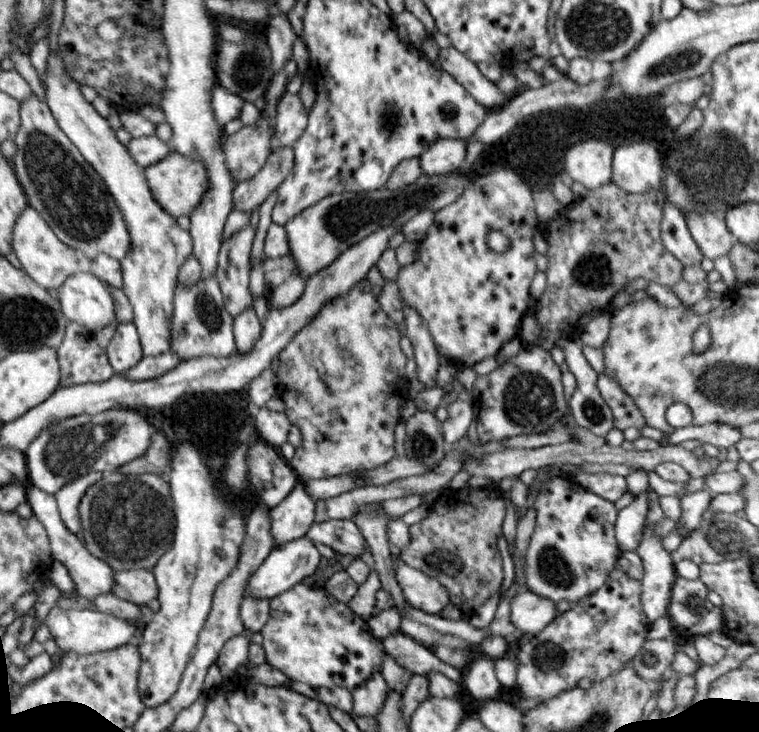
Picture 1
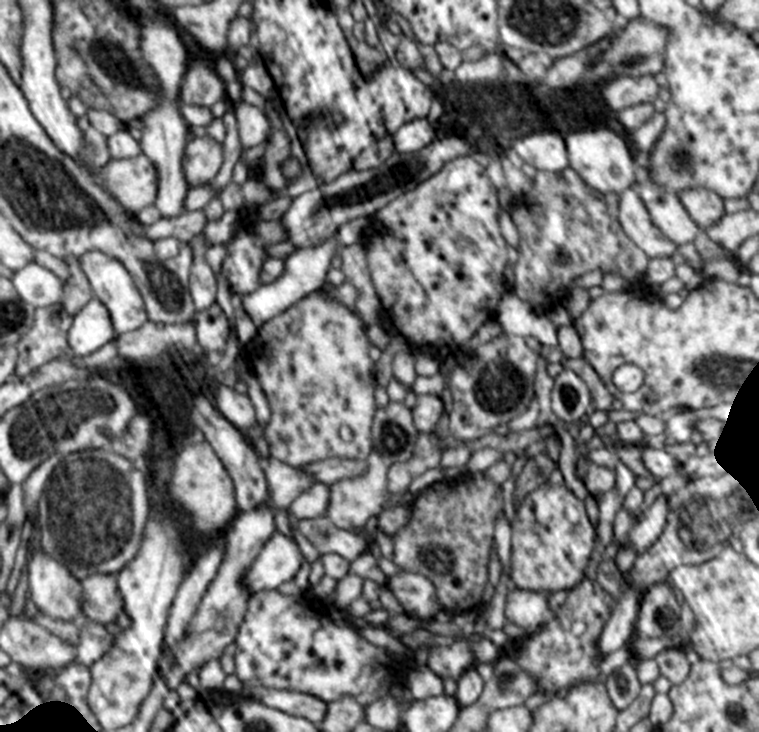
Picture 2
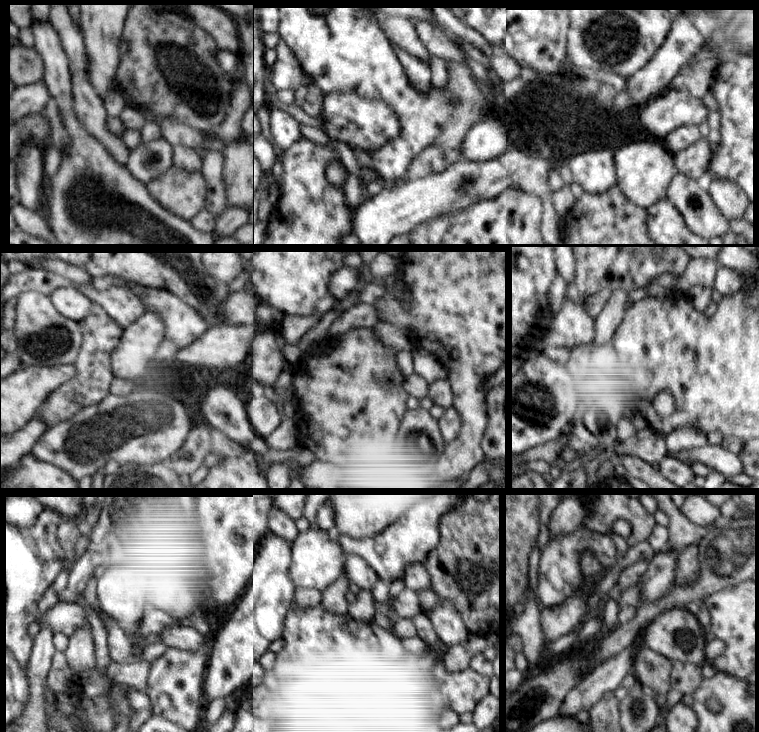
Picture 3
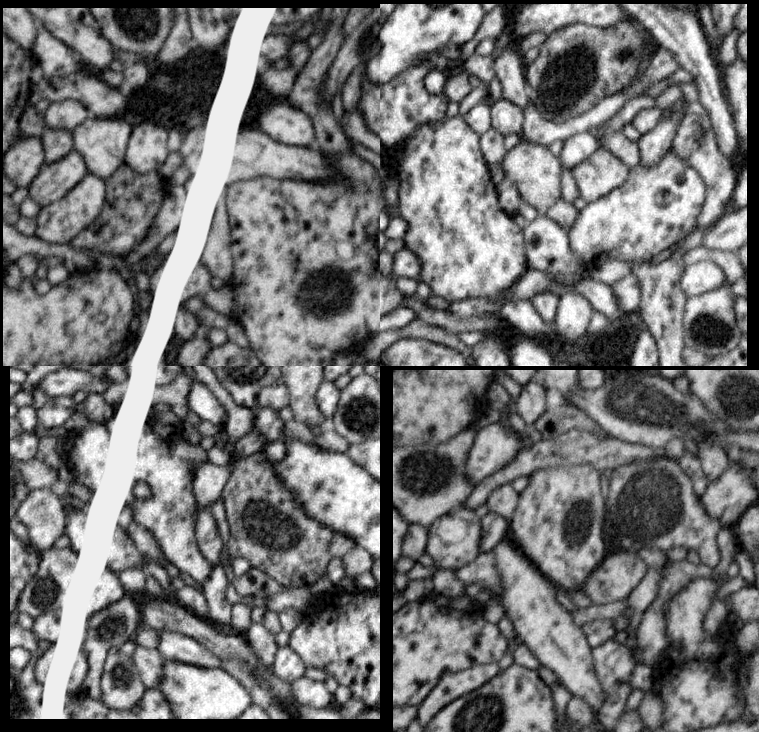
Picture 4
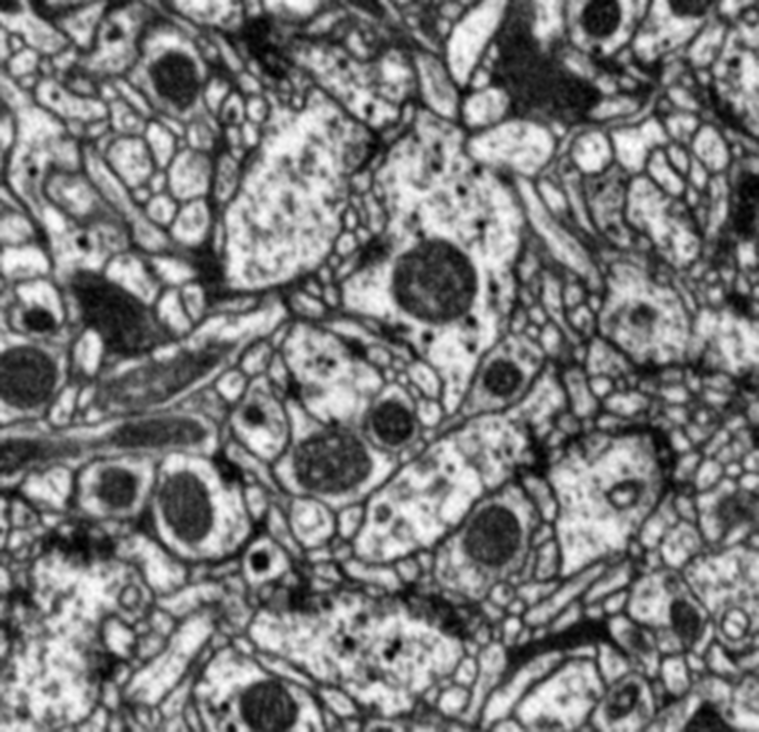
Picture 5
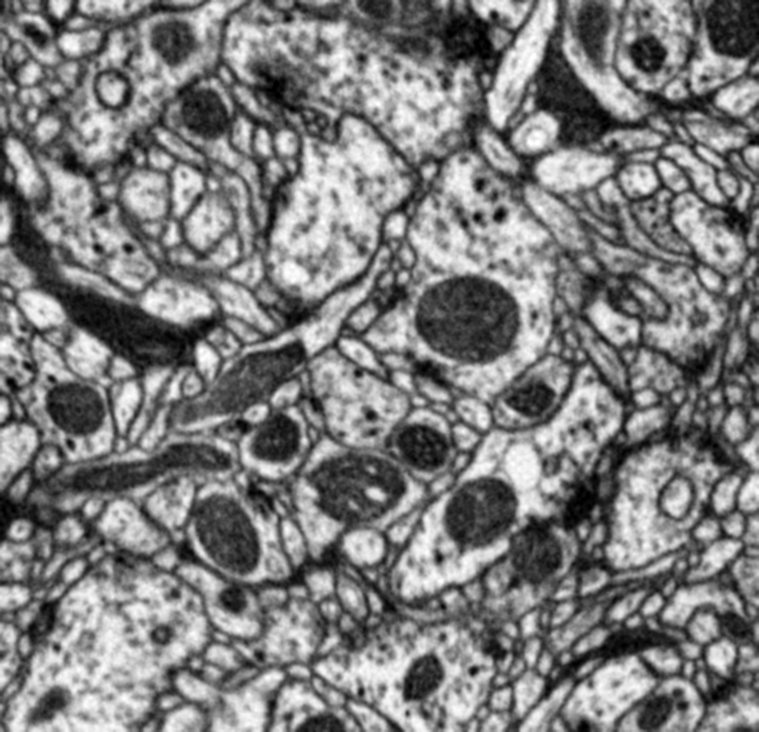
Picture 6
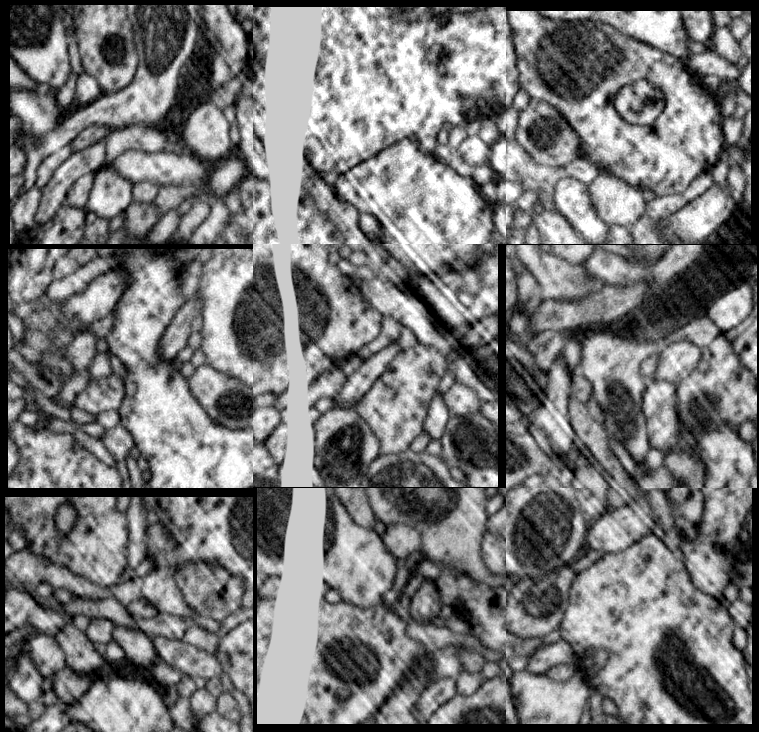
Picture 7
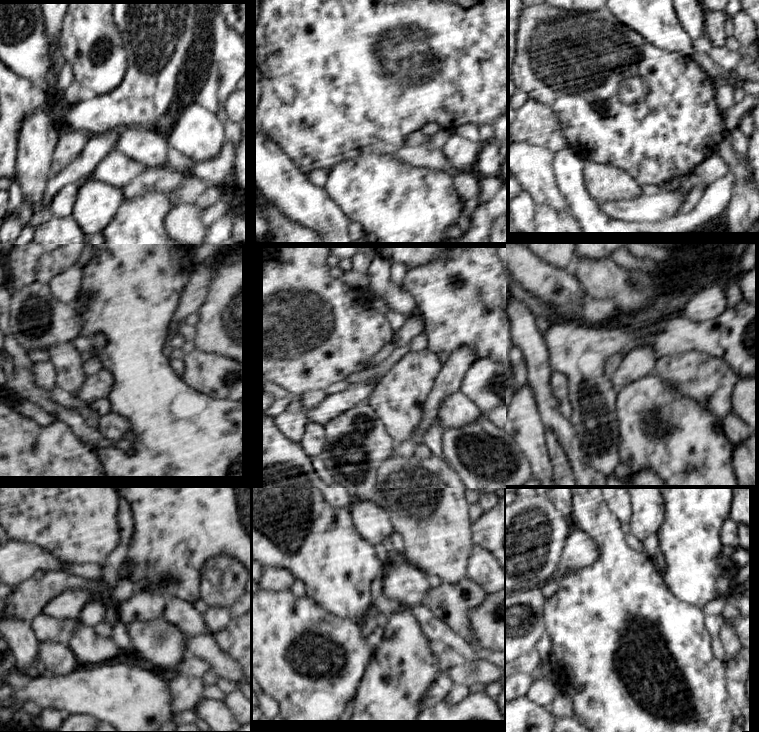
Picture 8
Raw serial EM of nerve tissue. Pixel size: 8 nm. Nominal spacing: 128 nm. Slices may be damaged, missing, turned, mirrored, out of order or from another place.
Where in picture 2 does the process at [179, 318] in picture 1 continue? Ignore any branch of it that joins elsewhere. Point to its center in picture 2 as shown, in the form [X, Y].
[52, 199]

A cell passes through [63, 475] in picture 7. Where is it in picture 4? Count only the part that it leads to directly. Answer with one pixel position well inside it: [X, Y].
[160, 457]

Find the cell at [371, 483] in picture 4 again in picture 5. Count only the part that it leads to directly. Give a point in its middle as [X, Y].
[428, 500]

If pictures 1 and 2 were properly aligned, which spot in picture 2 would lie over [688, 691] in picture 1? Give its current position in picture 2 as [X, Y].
[652, 713]

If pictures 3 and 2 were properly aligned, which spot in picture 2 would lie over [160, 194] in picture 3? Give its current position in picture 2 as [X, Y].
[109, 183]

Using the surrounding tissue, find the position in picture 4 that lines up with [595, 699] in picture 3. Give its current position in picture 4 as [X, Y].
[173, 653]

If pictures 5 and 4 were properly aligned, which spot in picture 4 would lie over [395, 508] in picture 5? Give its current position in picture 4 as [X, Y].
[356, 501]

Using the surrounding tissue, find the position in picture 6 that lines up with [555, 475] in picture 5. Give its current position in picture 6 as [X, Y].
[593, 489]

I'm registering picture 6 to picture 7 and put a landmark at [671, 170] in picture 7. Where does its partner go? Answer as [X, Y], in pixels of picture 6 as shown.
[85, 161]

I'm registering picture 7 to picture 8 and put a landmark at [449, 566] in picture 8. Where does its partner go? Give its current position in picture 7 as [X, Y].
[465, 565]

